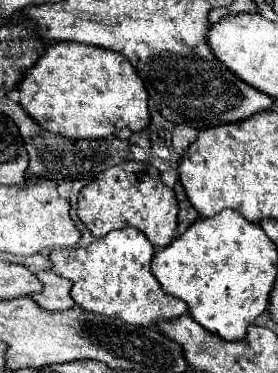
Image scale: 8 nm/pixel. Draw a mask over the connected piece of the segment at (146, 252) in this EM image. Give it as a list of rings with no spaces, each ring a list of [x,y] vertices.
[[[123,228],[97,238],[87,248],[55,248],[49,258],[53,272],[71,280],[71,298],[87,312],[115,316],[135,326],[149,326],[157,318],[179,318],[187,312],[183,300],[169,296],[161,290],[159,282],[151,274],[151,258],[155,254],[153,244],[137,228]]]

